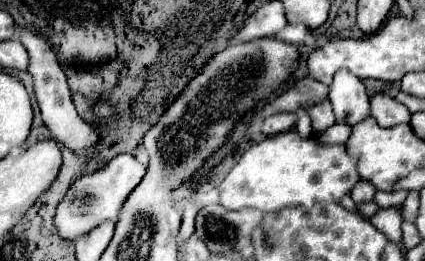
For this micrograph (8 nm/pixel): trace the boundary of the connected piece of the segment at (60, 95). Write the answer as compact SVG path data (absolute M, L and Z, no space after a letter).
M20 27L18 39L22 41L22 45L26 47L28 57L30 57L28 71L34 77L34 91L36 91L36 99L38 99L38 105L40 105L40 111L42 111L42 121L56 135L56 139L60 143L64 143L68 149L72 149L76 153L86 153L88 159L96 159L98 157L98 151L96 151L98 133L76 113L76 107L70 99L70 89L68 89L68 83L66 83L64 69L58 63L56 53L52 51L52 43L42 35L32 33L28 27Z

